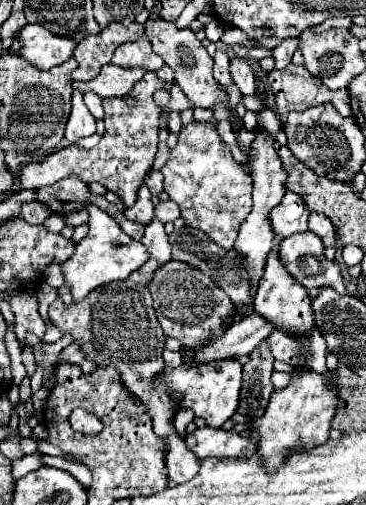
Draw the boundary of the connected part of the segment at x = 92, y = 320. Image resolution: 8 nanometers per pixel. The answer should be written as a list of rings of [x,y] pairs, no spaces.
[[[132,280],[104,284],[102,288],[96,288],[94,292],[90,292],[90,296],[86,296],[86,300],[82,302],[64,304],[58,298],[50,304],[48,312],[50,312],[50,320],[62,332],[74,334],[74,340],[82,344],[86,358],[94,360],[100,368],[116,366],[122,372],[124,386],[148,406],[152,422],[154,422],[154,432],[170,444],[170,452],[166,454],[168,478],[174,484],[192,480],[200,470],[200,460],[194,456],[194,452],[186,448],[184,440],[174,430],[174,424],[172,424],[174,410],[172,410],[170,396],[166,392],[162,394],[162,390],[152,388],[152,380],[166,370],[162,360],[166,336],[156,320],[148,286],[136,284]]]

